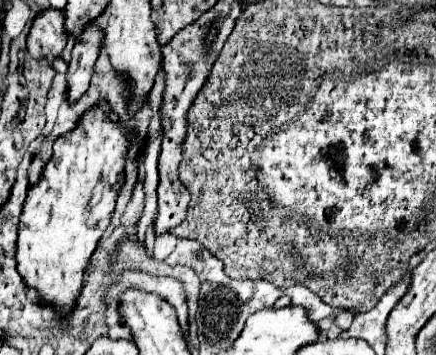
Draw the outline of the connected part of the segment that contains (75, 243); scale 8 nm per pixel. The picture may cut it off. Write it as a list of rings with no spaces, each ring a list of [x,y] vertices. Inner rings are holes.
[[[90,107],[90,111],[82,113],[82,119],[78,119],[78,127],[74,127],[74,131],[68,131],[54,141],[52,159],[44,165],[40,181],[28,187],[18,223],[18,273],[28,287],[38,289],[42,299],[46,303],[52,303],[62,313],[74,307],[74,301],[82,289],[90,255],[94,253],[98,239],[110,225],[118,191],[124,185],[124,165],[130,157],[130,147],[136,137],[134,131],[126,129],[118,121],[112,121],[110,115],[112,107]]]

